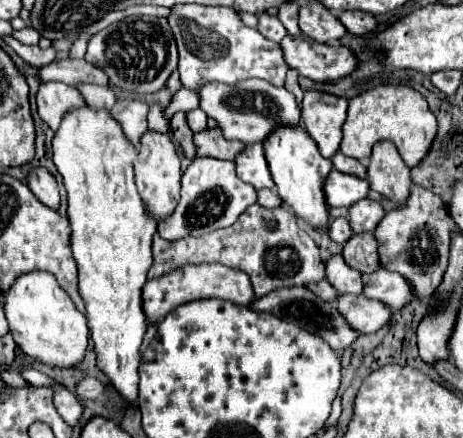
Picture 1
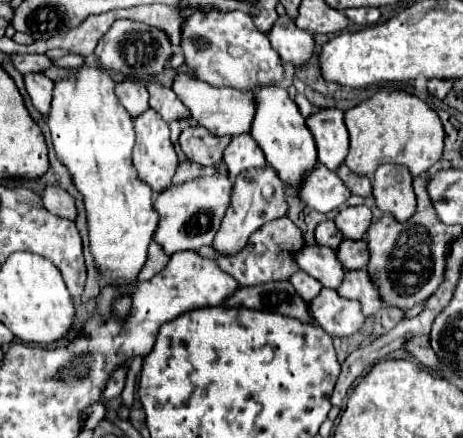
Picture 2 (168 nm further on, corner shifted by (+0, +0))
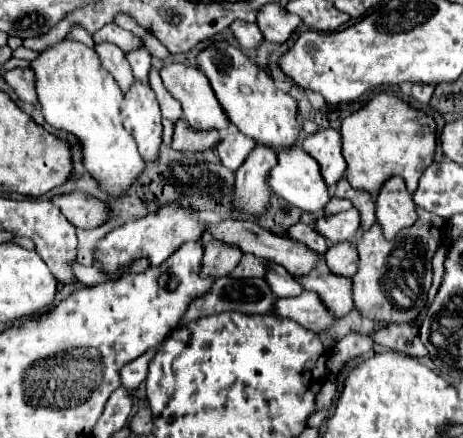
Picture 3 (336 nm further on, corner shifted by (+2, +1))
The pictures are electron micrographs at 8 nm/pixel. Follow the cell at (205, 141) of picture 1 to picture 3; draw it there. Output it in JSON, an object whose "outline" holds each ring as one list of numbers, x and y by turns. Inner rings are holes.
{"outline":[[185,121,175,123,175,135,173,135,173,149,183,153,197,153,213,149,221,141,219,131,195,131,185,125]]}

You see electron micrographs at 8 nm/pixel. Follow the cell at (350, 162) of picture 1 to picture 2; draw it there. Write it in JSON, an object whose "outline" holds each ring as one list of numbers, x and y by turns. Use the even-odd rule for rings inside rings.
{"outline":[[341,164,341,168,337,170,337,174,343,180,343,184,349,188,351,194,357,194,357,196,361,196,365,200,371,198,371,180,367,176,357,176,345,164]]}

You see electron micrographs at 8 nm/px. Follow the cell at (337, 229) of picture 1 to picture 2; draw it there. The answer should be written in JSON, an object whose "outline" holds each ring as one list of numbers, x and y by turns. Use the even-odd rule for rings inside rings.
{"outline":[[327,220,327,222,321,222,321,224,315,228,315,240,317,240,317,244,329,246,329,248,337,248,337,246,341,244,339,230,335,230,333,224,335,224,333,220]]}

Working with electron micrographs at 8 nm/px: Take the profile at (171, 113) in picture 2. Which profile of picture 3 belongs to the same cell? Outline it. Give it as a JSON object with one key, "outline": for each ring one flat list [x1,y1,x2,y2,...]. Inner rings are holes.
{"outline":[[145,49,139,51,131,51,127,55,127,61,133,69,133,75,137,81,145,81,149,85,149,69,151,69,151,55]]}

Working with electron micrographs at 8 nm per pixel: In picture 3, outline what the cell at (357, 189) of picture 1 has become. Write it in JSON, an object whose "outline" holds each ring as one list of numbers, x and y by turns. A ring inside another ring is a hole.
{"outline":[[301,147,281,149,277,153,277,159,279,161,269,175,269,187,273,189,273,193,303,211,325,209,325,205,331,199,331,193,329,193,329,187,325,187,325,179,321,177,321,167,317,165,317,161,313,161,313,157,309,157,309,153,305,153]]}

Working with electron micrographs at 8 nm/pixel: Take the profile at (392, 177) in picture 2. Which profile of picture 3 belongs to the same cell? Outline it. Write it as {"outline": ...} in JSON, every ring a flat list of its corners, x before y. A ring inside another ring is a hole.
{"outline":[[389,177,381,185,375,205,377,221,383,227,383,235,387,239,393,239,403,227,413,225,417,219,413,197,401,177]]}

